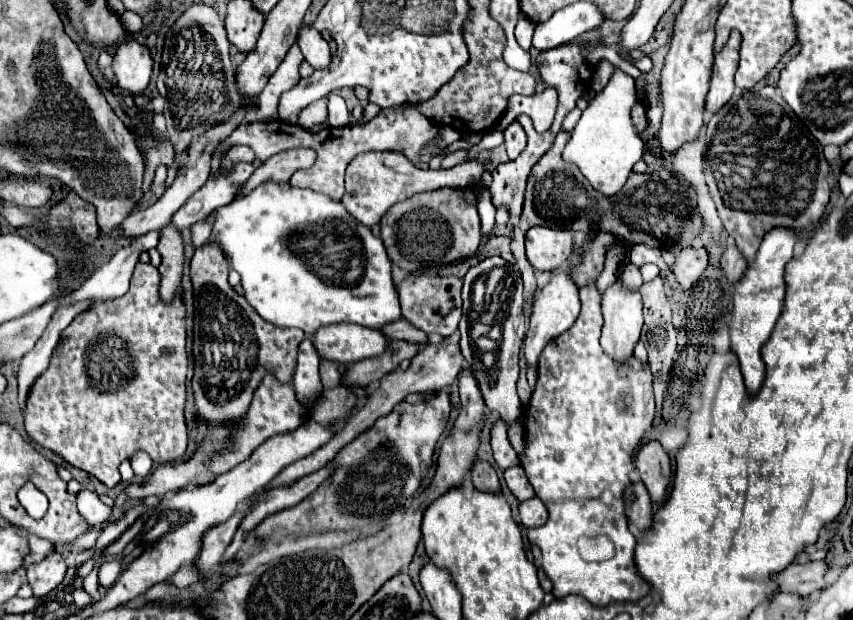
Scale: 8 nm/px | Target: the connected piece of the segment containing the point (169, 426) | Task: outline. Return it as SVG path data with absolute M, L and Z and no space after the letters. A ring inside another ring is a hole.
M137 263L131 287L123 297L105 301L103 305L93 305L75 317L75 321L63 331L49 369L29 391L23 413L29 437L37 445L61 455L69 465L97 477L109 489L121 481L117 471L119 463L139 449L147 451L157 465L181 459L187 449L187 425L183 415L187 379L185 339L183 289L179 287L171 303L161 301L157 267L151 263ZM111 383L125 385L117 385L117 391L111 391Z

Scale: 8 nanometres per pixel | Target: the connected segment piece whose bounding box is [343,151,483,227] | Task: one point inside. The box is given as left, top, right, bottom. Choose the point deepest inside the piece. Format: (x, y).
(374, 182)

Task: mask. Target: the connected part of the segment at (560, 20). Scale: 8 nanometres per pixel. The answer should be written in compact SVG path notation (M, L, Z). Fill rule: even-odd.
M579 1L557 11L549 21L537 25L533 47L547 51L559 45L565 45L579 37L581 33L597 29L605 21L603 11L597 5Z

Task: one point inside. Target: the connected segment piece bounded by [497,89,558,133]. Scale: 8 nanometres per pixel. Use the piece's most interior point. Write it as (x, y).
(541, 107)

